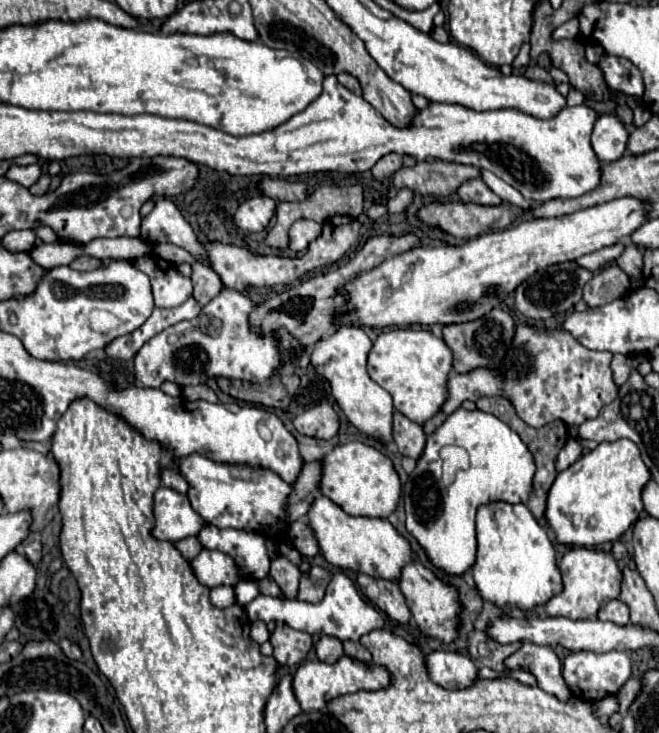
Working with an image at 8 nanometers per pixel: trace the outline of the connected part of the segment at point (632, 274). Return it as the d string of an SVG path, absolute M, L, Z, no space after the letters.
M627 242L625 252L623 252L621 258L617 260L617 266L619 266L631 280L639 280L639 278L641 278L641 268L643 268L643 252L641 252L633 242Z

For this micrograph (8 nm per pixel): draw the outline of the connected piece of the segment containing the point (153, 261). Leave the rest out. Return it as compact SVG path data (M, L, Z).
M147 254L135 260L135 268L149 276L157 308L175 308L191 296L191 278L181 276L171 262L155 254Z

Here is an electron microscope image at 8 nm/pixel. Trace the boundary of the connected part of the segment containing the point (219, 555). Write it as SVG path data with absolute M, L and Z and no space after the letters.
M203 548L199 552L199 556L191 562L191 566L193 566L195 576L207 588L215 588L215 586L223 586L223 584L231 586L241 580L239 568L223 552L213 552L213 550Z

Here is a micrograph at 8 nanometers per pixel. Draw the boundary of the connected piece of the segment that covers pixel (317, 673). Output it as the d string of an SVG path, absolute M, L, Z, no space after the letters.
M343 656L337 660L337 664L325 664L325 662L303 662L297 672L293 674L293 692L303 712L307 710L321 710L325 708L333 698L339 698L343 694L351 694L357 690L377 690L389 686L389 674L381 666L369 666L363 662L357 662L349 656Z

